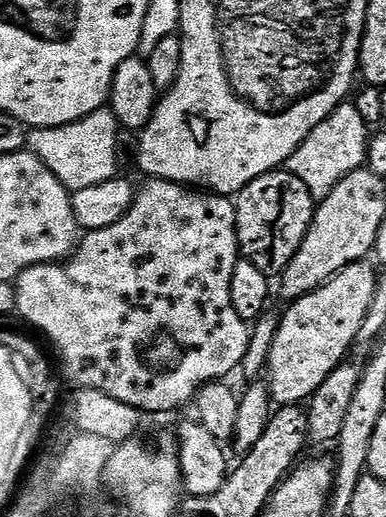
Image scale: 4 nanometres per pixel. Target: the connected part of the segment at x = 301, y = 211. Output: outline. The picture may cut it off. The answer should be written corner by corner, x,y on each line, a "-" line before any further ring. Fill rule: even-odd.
286,170
266,172
264,176
249,182
249,186
241,189
234,197
234,202
235,213
237,214
237,242
240,253
246,259
251,260
253,266
257,266
257,270
268,274
284,272
289,266
289,262
293,262
301,242
305,242
305,234
315,217
317,202
313,198
313,194
309,194
309,186
305,186
305,182
301,182
301,178
297,178
293,173

